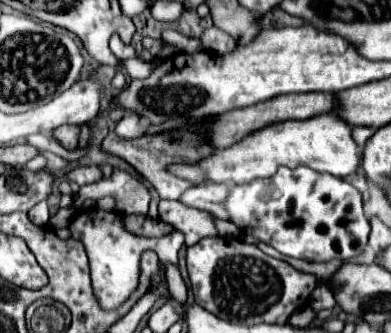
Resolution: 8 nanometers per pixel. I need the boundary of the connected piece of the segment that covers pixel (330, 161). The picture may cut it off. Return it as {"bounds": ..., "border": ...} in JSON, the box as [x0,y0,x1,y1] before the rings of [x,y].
{"bounds":[169,114,361,184],"border":[[[335,114],[329,116],[315,116],[313,120],[303,122],[279,122],[271,124],[267,128],[261,128],[261,132],[253,132],[251,136],[243,138],[239,144],[233,144],[231,148],[217,150],[215,156],[203,160],[201,164],[175,164],[169,170],[177,174],[183,180],[189,180],[191,184],[201,182],[223,182],[223,184],[247,184],[255,178],[269,178],[277,172],[277,168],[297,168],[307,166],[317,172],[327,172],[337,178],[347,178],[357,172],[361,166],[361,150],[357,142],[351,136],[351,126]]]}

